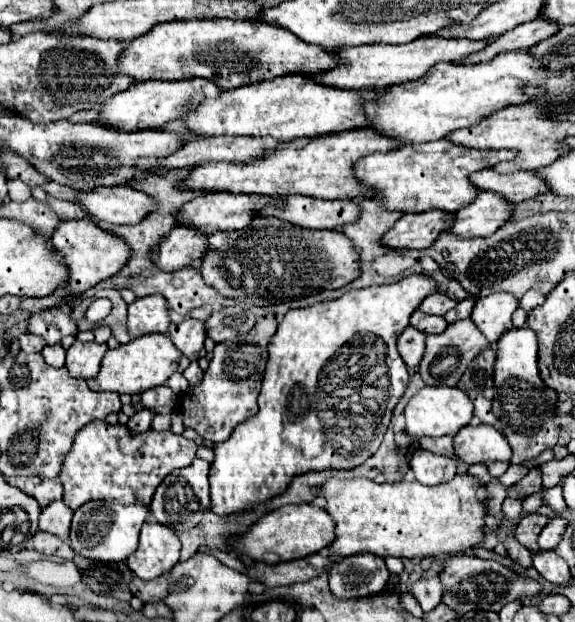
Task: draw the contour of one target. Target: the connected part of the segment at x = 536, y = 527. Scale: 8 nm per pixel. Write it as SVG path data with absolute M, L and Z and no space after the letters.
M528 514L524 516L518 526L516 526L516 538L522 546L526 546L528 550L536 552L536 538L538 534L542 532L542 528L548 524L548 516L542 516L542 514Z

